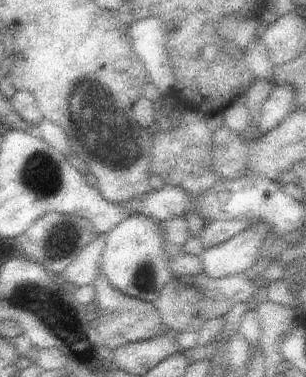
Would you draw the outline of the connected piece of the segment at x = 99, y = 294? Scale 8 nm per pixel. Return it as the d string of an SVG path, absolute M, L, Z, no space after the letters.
M98 270L92 280L94 298L98 308L106 308L110 316L120 318L120 334L128 342L138 342L164 334L167 328L151 302L146 302L114 288Z

